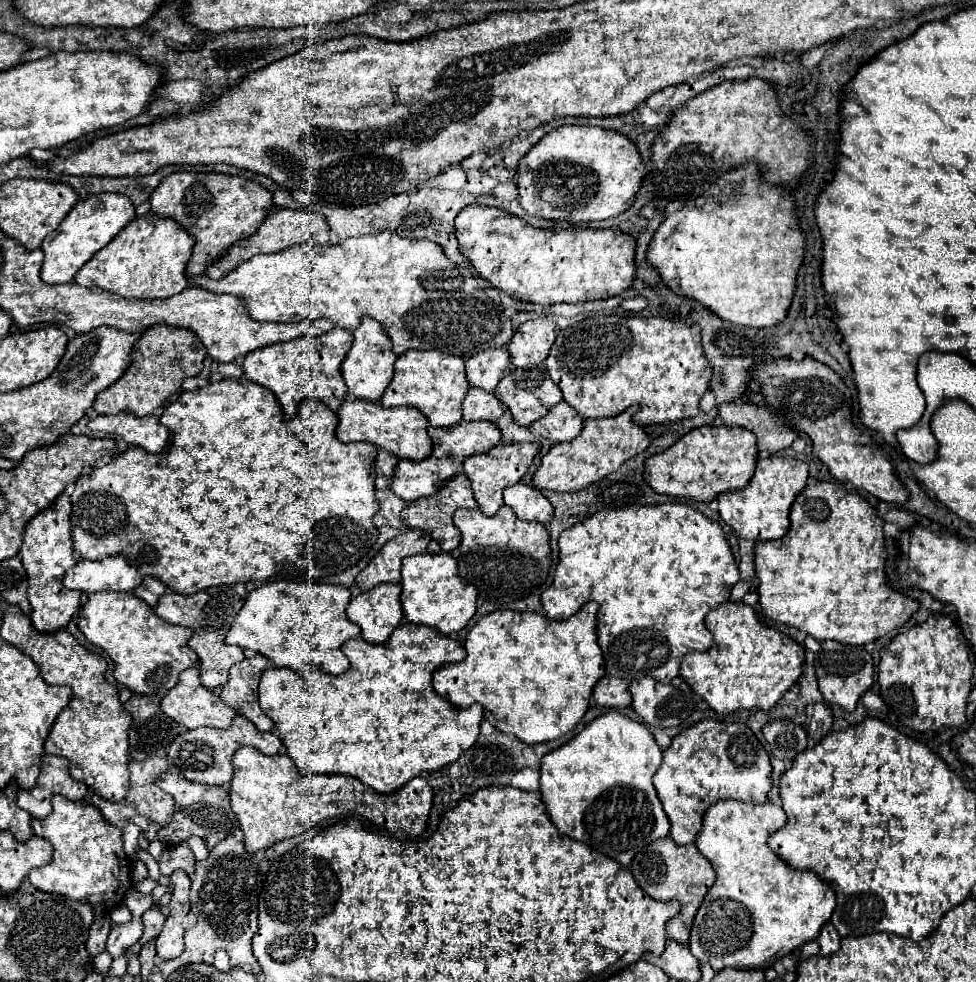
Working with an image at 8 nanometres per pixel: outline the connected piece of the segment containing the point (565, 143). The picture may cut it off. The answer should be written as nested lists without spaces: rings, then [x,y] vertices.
[[[561,126],[519,160],[519,202],[531,216],[565,220],[575,226],[607,220],[633,206],[645,174],[645,162],[625,134],[597,126]]]

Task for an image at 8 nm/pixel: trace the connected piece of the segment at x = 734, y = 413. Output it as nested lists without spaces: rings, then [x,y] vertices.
[[[723,402],[719,404],[719,418],[729,426],[743,426],[751,430],[757,436],[759,450],[767,450],[771,454],[789,448],[797,438],[797,432],[785,426],[765,406]]]

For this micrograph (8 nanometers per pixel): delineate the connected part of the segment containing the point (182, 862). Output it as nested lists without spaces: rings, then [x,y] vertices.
[[[185,844],[175,846],[175,848],[167,848],[161,856],[159,868],[165,876],[171,876],[171,872],[175,872],[177,868],[185,870],[187,874],[193,874],[195,872],[195,856],[193,856],[191,848]]]

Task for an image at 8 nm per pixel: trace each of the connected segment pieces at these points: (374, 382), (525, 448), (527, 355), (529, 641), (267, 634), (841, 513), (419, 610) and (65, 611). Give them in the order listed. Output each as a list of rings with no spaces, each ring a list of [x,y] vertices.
[[[369,316],[361,318],[361,324],[353,330],[353,336],[355,336],[355,340],[353,340],[351,350],[347,352],[347,358],[341,366],[343,380],[349,388],[349,392],[355,394],[357,398],[377,402],[383,396],[389,382],[393,380],[393,364],[395,364],[397,356],[391,350],[391,340],[385,334],[385,328]]]
[[[513,442],[513,444],[497,444],[495,448],[491,448],[489,452],[483,454],[475,454],[471,458],[465,460],[463,468],[465,474],[471,480],[473,492],[475,492],[475,500],[479,504],[479,508],[483,510],[483,514],[487,516],[495,516],[495,512],[503,506],[503,490],[507,486],[517,484],[523,474],[529,470],[535,454],[539,452],[539,442]]]
[[[535,318],[519,326],[509,342],[509,354],[513,366],[539,364],[549,356],[549,350],[557,338],[553,318]]]
[[[587,602],[575,616],[563,620],[563,622],[551,622],[547,616],[543,614],[537,614],[537,612],[517,612],[517,610],[495,610],[487,616],[483,616],[467,634],[467,640],[465,640],[465,650],[467,650],[467,658],[459,664],[449,664],[449,666],[443,666],[439,668],[435,674],[433,674],[433,688],[435,692],[439,692],[445,700],[449,700],[451,704],[459,706],[459,708],[467,708],[471,704],[481,704],[485,708],[485,718],[501,732],[507,732],[507,734],[513,734],[517,736],[519,740],[523,740],[525,744],[541,744],[541,742],[547,742],[547,740],[555,740],[555,738],[561,738],[563,734],[571,732],[577,722],[585,716],[587,712],[587,706],[589,706],[589,698],[591,698],[591,692],[593,692],[593,686],[597,684],[597,680],[605,674],[605,660],[603,660],[603,652],[597,644],[597,608],[599,604],[597,602]]]
[[[285,580],[267,582],[267,584],[259,586],[257,590],[249,592],[243,608],[239,610],[239,614],[233,620],[231,630],[227,632],[225,642],[245,648],[245,650],[253,650],[253,652],[273,660],[275,666],[291,668],[304,678],[307,674],[305,666],[308,664],[313,664],[329,674],[343,674],[349,670],[349,660],[341,652],[341,644],[351,638],[357,638],[361,634],[361,628],[347,620],[345,608],[347,608],[349,600],[351,600],[351,592],[345,586],[307,584],[307,582],[297,584],[297,582],[285,582]]]
[[[839,482],[807,486],[791,508],[791,528],[779,540],[755,544],[763,614],[823,640],[863,646],[903,626],[919,602],[895,592],[885,574],[885,534],[877,510]]]
[[[449,552],[439,554],[415,554],[407,556],[403,560],[401,568],[401,604],[403,604],[403,616],[407,622],[423,624],[439,630],[441,634],[453,634],[467,626],[467,622],[475,614],[475,602],[477,602],[477,588],[471,584],[465,584],[459,578],[457,562]]]
[[[63,492],[47,510],[41,510],[25,526],[25,536],[23,536],[23,546],[19,550],[19,556],[29,576],[27,592],[29,592],[29,602],[33,606],[31,620],[39,632],[55,632],[59,628],[65,628],[81,606],[81,594],[75,590],[67,590],[63,586],[63,576],[67,568],[75,566],[69,518],[71,518],[71,500],[69,494]]]

